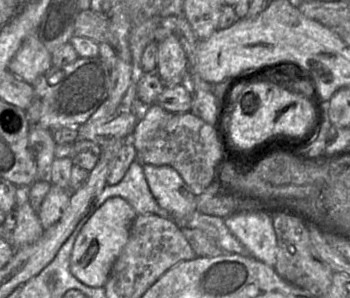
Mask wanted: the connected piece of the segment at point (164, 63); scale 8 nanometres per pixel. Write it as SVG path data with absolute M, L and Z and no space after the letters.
M175 34L158 42L155 73L167 86L186 84L190 75L188 56Z

